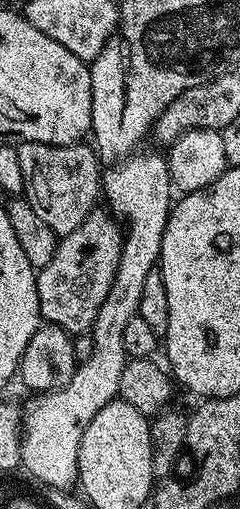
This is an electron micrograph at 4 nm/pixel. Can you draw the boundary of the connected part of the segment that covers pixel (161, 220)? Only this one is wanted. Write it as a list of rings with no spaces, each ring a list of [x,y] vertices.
[[[129,153],[126,157],[121,157],[117,162],[114,163],[110,169],[106,168],[103,173],[103,197],[109,200],[108,208],[112,210],[114,214],[122,222],[129,221],[129,229],[124,230],[123,233],[123,244],[121,247],[121,258],[119,259],[119,267],[115,271],[115,279],[111,283],[111,287],[109,288],[109,294],[107,295],[107,299],[103,299],[103,307],[99,311],[99,315],[97,316],[97,322],[93,324],[91,330],[91,336],[93,338],[93,354],[91,355],[91,359],[87,359],[84,363],[78,364],[77,370],[75,371],[75,375],[71,379],[71,383],[67,385],[67,387],[63,387],[62,389],[56,389],[55,391],[51,391],[50,393],[38,393],[36,395],[30,396],[29,401],[29,409],[24,410],[23,413],[23,432],[21,434],[21,465],[23,469],[26,469],[27,472],[30,473],[33,477],[38,477],[39,480],[42,481],[45,485],[50,485],[50,490],[72,490],[74,486],[78,484],[79,478],[77,476],[77,452],[79,451],[79,447],[81,446],[81,432],[84,431],[86,425],[88,425],[90,419],[92,419],[97,412],[103,407],[107,407],[107,403],[111,400],[114,400],[119,394],[119,379],[123,375],[123,367],[125,366],[127,360],[127,350],[125,348],[125,332],[127,331],[127,323],[133,317],[138,316],[137,308],[139,307],[139,299],[143,295],[143,283],[147,283],[147,275],[152,269],[158,268],[159,262],[161,260],[161,244],[163,243],[163,231],[167,227],[167,219],[169,218],[169,210],[173,208],[175,201],[174,198],[169,198],[169,193],[172,194],[174,192],[173,188],[173,180],[169,177],[169,163],[168,160],[164,156],[161,157],[157,153]]]

